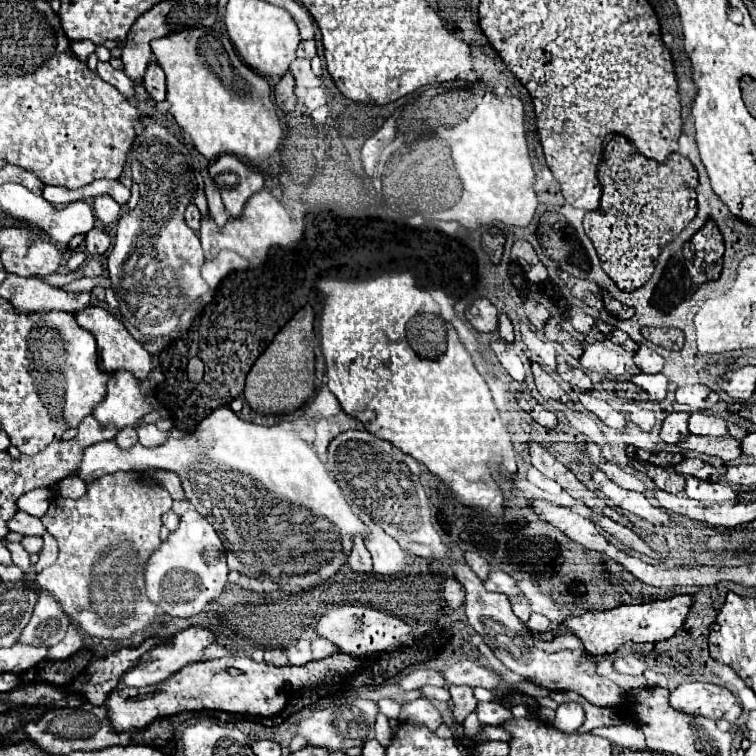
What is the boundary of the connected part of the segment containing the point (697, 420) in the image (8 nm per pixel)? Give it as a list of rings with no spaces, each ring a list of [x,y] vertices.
[[[696,411],[696,413],[690,415],[690,433],[712,435],[712,437],[734,435],[736,439],[746,437],[746,429],[742,429],[740,425],[736,425],[732,421],[726,421],[718,415],[712,415],[712,413],[702,413],[702,411]]]

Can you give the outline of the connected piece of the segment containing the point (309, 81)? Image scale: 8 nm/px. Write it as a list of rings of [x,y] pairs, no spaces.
[[[294,59],[290,65],[290,71],[298,87],[318,87],[320,85],[320,79],[312,73],[308,59]]]

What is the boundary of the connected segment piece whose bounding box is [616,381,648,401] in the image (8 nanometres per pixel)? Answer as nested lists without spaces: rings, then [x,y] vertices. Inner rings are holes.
[[[618,382],[616,385],[619,386],[616,387],[617,391],[622,388],[626,392],[626,397],[630,400],[646,401],[648,399],[648,394],[631,382]]]

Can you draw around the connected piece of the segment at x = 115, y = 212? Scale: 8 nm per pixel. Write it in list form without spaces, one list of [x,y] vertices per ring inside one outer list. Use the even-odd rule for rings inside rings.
[[[102,195],[94,201],[94,213],[102,225],[112,225],[120,217],[120,205],[112,197]]]

